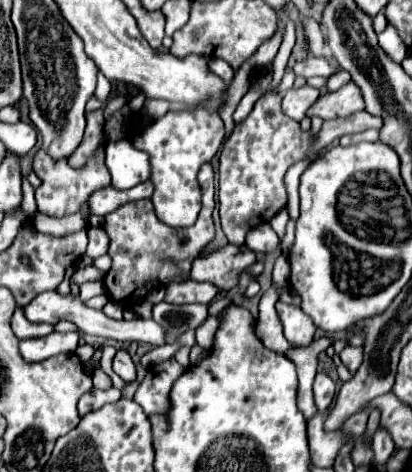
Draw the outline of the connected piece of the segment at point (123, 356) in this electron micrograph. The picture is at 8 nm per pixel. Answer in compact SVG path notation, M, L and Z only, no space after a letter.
M118 350L116 352L112 368L126 382L132 382L136 378L136 366L134 366L134 362L132 362L132 358L130 358L130 354L126 350Z

